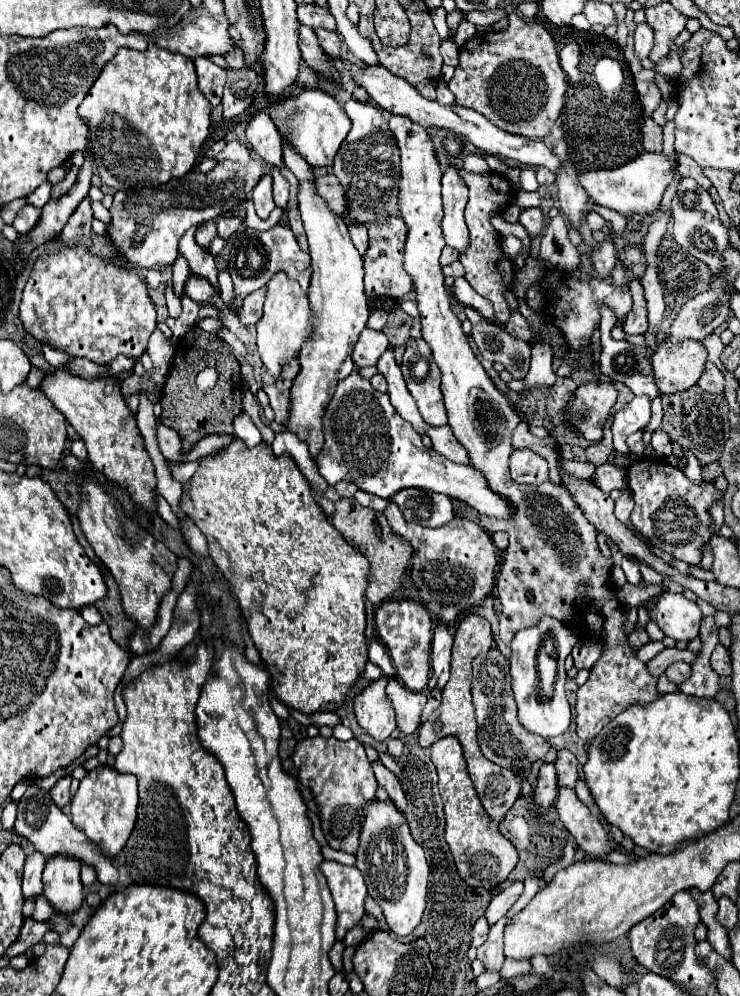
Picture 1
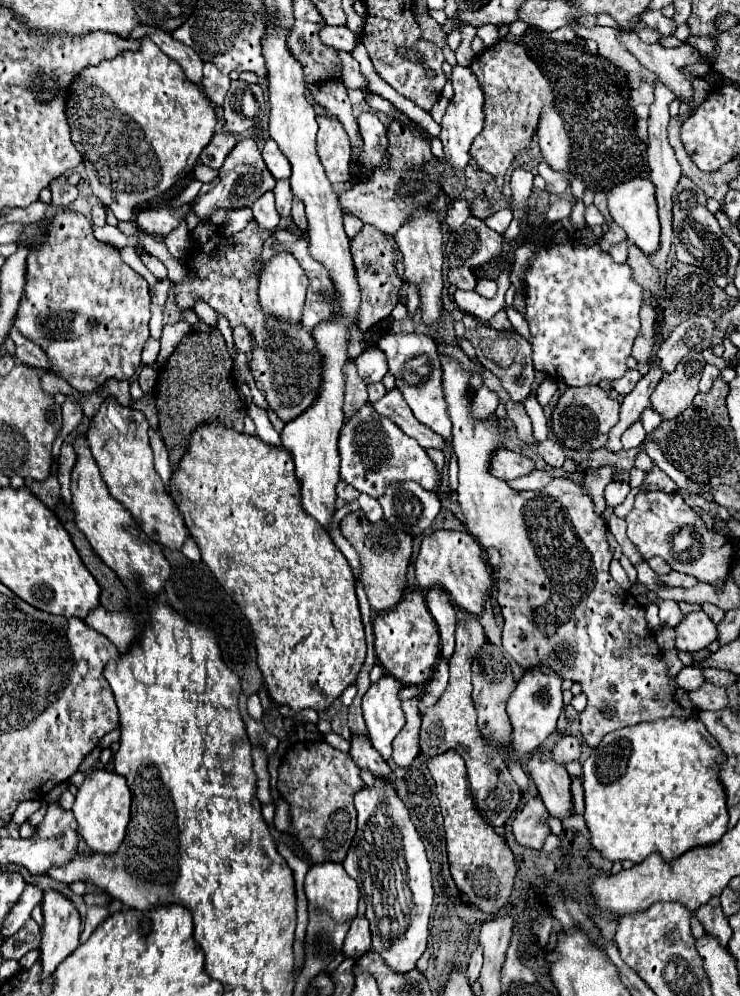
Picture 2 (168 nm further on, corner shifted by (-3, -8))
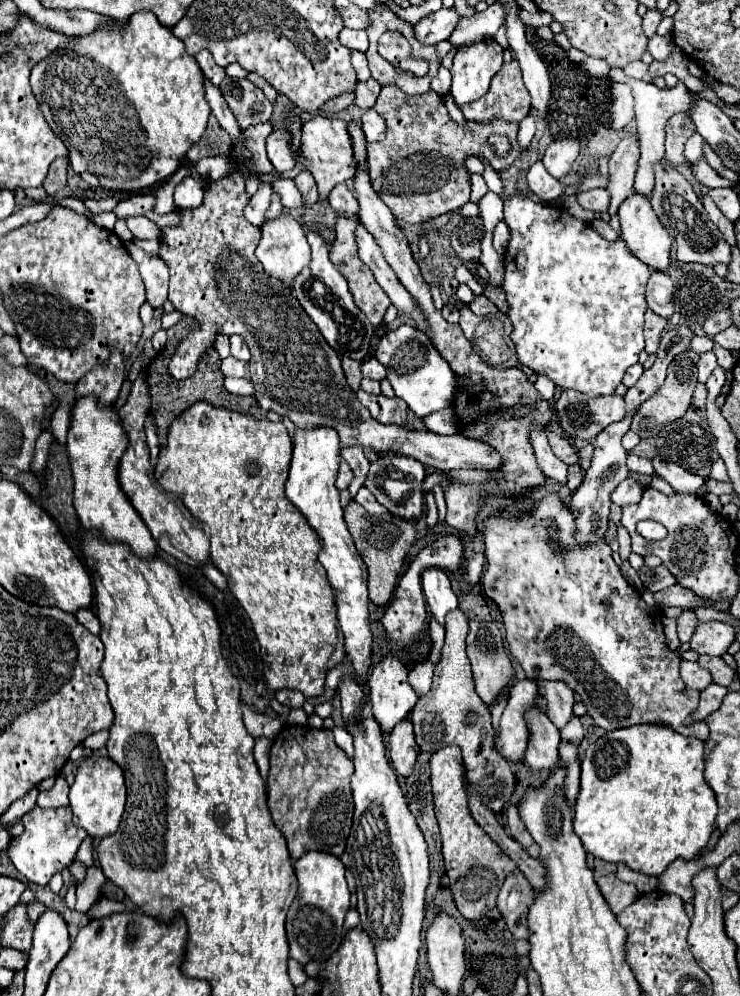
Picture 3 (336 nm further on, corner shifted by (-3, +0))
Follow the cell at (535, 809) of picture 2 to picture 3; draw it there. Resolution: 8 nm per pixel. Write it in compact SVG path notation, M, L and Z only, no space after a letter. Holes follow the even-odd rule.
M509 806L507 808L507 826L509 826L509 836L513 840L517 840L523 848L529 848L533 842L531 842L531 836L527 834L527 828L523 826L523 822L519 820L519 812L517 812L517 806Z

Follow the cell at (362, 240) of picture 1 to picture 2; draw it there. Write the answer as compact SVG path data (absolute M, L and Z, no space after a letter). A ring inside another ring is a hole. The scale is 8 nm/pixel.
M345 216L345 230L347 230L347 236L353 240L363 228L363 222L359 222L359 218L355 216Z

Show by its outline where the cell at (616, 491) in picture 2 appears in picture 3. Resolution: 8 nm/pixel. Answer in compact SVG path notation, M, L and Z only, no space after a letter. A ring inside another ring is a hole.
M629 476L629 478L625 478L621 482L621 486L617 486L617 490L615 490L615 494L613 494L611 500L615 504L619 504L619 506L629 506L629 504L639 502L641 496L643 496L643 486L635 478Z

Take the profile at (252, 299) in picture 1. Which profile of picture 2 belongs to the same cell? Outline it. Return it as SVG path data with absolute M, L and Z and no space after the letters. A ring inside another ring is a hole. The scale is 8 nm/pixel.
M247 326L233 328L233 340L235 340L235 346L241 352L249 352L251 350L251 332L249 332Z

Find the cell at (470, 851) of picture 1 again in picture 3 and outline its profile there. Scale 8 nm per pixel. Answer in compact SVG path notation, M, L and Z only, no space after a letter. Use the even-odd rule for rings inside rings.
M445 746L431 754L431 792L433 792L433 802L435 802L435 816L441 828L441 844L443 844L443 858L445 858L445 874L449 878L449 890L453 894L455 906L461 912L463 918L467 920L479 920L487 912L495 908L495 900L499 894L499 888L509 872L513 872L517 866L511 858L507 858L501 850L499 844L493 842L487 834L483 834L481 826L471 818L471 812L467 810L467 794L465 794L465 770L463 770L463 760L461 760L461 750L457 746Z

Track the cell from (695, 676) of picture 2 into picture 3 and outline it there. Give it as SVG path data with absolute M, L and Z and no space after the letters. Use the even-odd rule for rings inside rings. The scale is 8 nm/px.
M687 660L681 662L681 678L693 690L705 690L713 682L711 674L705 668L701 668L697 662L687 662Z

